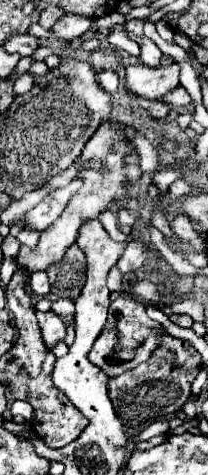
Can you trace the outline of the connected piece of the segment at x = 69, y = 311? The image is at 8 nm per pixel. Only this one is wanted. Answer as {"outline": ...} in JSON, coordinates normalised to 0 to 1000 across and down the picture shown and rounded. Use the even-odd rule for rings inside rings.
{"outline":[[[317,627],[260,632],[250,636],[250,657],[308,674],[317,699],[327,699],[317,712],[308,712],[308,720],[337,728],[356,720],[356,636],[317,632]]]}

